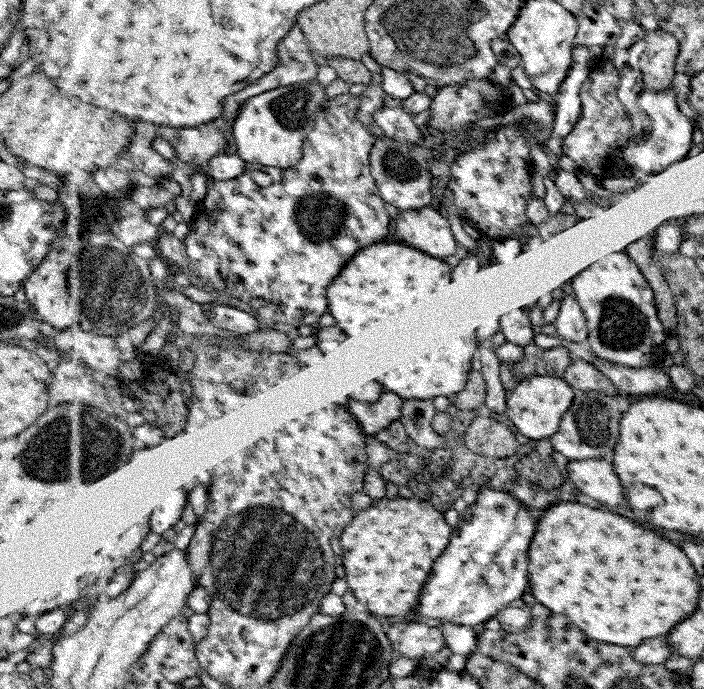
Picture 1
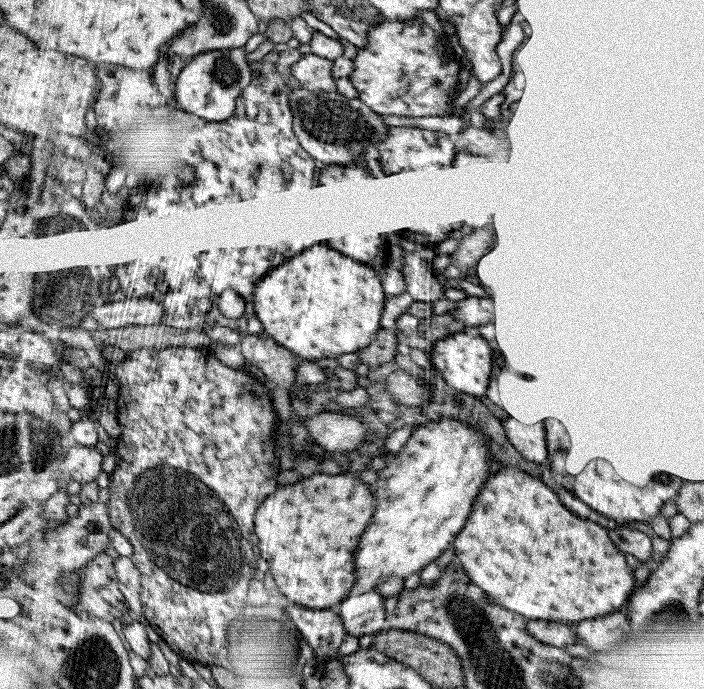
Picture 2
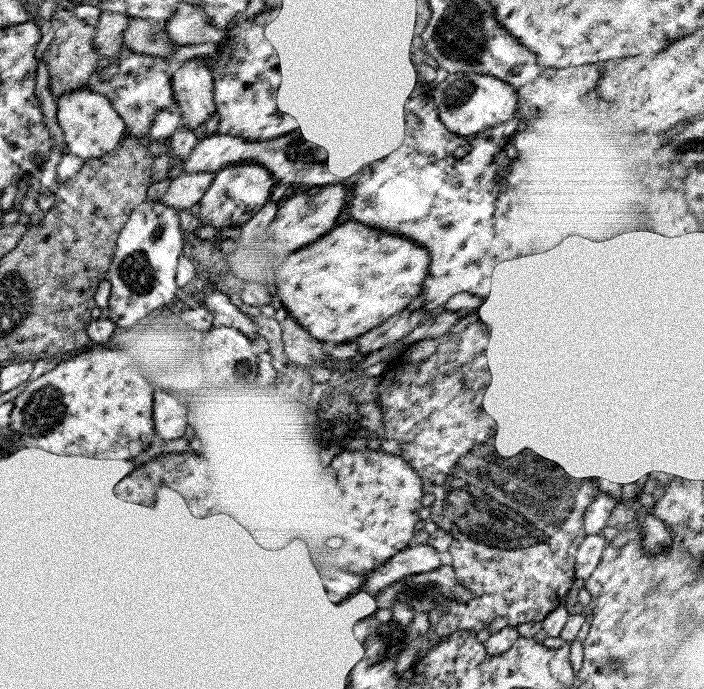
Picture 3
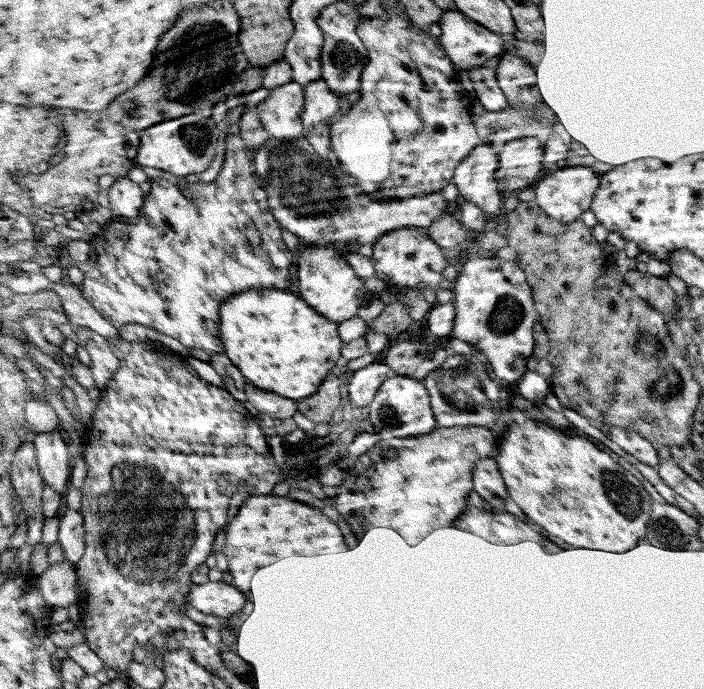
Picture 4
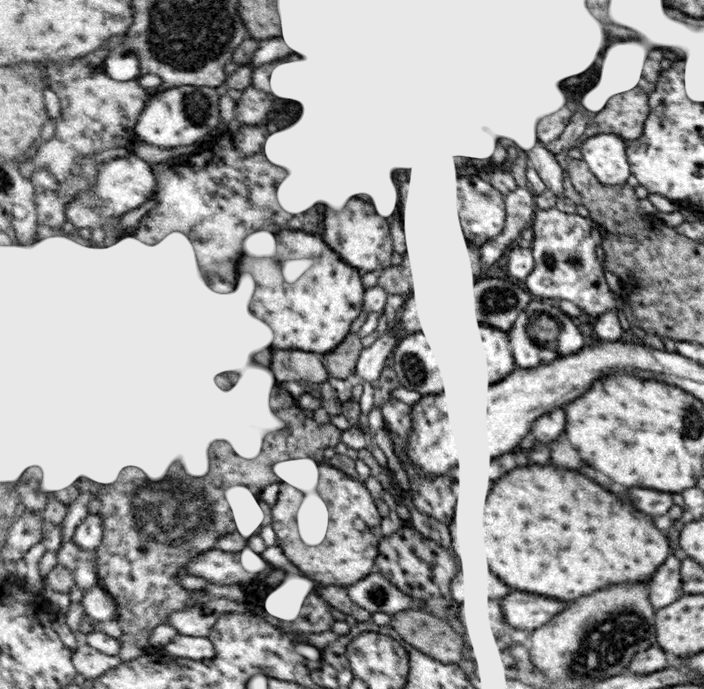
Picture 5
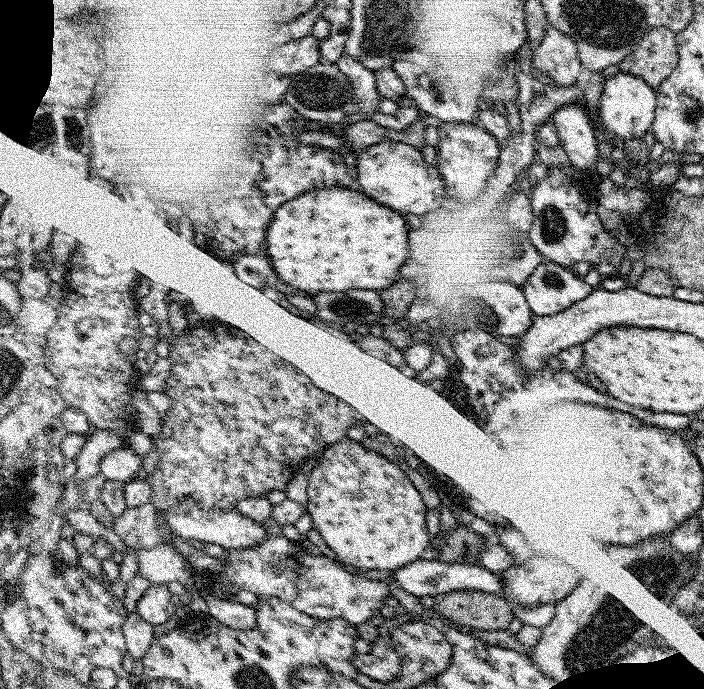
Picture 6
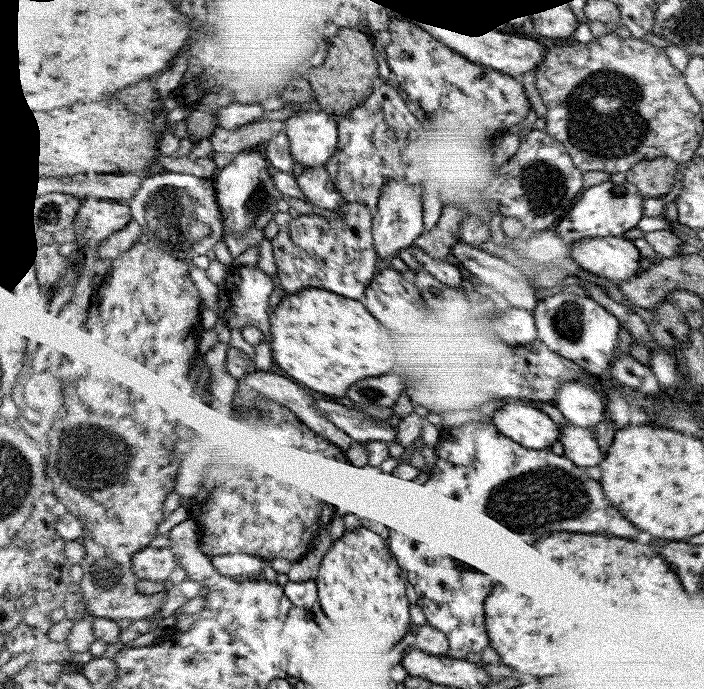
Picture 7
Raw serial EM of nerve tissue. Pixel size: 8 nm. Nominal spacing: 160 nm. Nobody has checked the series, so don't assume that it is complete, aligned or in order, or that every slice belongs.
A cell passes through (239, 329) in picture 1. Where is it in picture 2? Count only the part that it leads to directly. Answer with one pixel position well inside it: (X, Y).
(119, 314)

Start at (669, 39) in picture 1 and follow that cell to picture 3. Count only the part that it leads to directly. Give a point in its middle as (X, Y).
(67, 60)

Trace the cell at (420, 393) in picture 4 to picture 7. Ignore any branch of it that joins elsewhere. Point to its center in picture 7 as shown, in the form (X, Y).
(528, 426)

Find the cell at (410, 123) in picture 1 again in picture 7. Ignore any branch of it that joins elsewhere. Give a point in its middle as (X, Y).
(314, 139)

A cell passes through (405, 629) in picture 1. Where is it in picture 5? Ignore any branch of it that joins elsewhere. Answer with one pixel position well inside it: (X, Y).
(222, 567)

